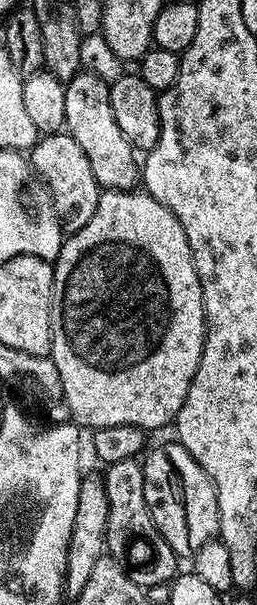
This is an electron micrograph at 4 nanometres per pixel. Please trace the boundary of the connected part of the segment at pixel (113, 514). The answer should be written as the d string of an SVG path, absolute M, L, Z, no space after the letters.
M136 458L118 460L118 464L108 466L105 471L102 477L108 501L104 541L107 557L115 560L124 569L126 576L134 580L134 584L147 588L171 583L178 573L178 556L170 548L170 544L166 544L146 508L143 465Z

